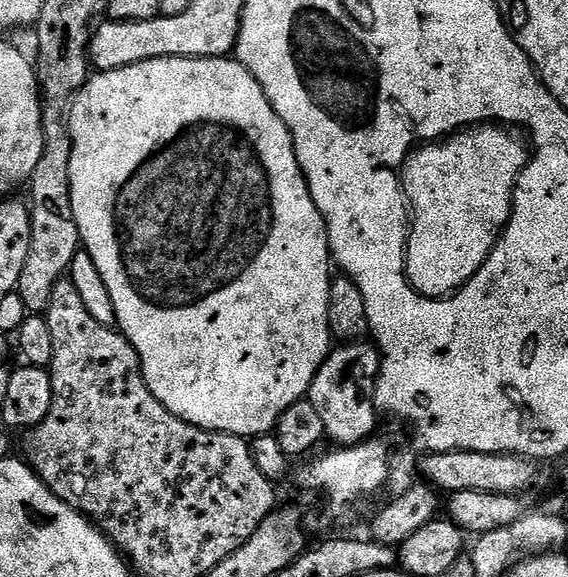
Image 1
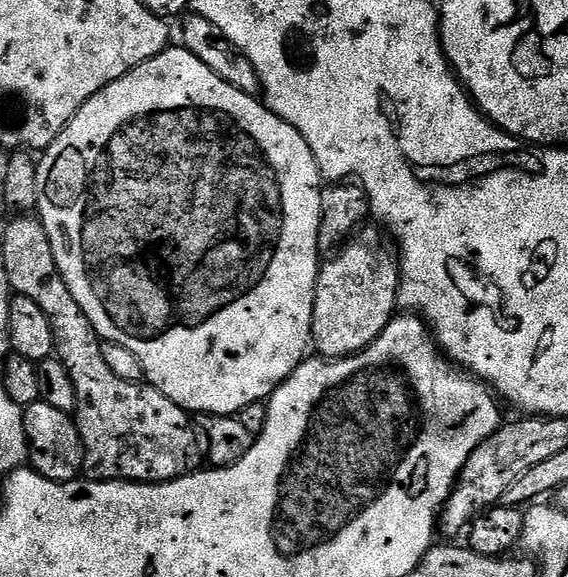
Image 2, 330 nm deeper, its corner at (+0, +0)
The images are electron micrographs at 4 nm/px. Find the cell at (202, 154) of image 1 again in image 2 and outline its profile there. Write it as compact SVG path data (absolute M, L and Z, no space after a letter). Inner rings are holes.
M169 46L154 58L142 62L134 70L127 72L122 78L110 82L110 86L98 90L98 94L94 94L81 106L74 119L64 127L62 134L58 134L55 142L49 148L43 149L41 156L44 157L39 158L36 165L38 202L35 211L38 213L40 225L44 227L50 238L50 250L54 250L54 262L58 262L58 270L62 274L66 286L70 286L70 294L74 294L74 302L78 302L78 306L82 306L82 314L86 314L86 318L94 326L96 335L100 337L101 341L117 344L130 350L130 354L134 354L138 358L138 362L142 362L144 380L158 390L162 390L162 394L166 394L166 398L170 398L178 406L187 408L192 414L200 412L199 414L210 416L236 416L251 403L267 401L268 397L294 374L298 365L304 363L312 344L314 294L316 293L316 279L322 263L322 253L318 242L318 230L322 218L322 198L320 197L322 177L310 146L306 146L306 138L302 138L302 134L298 130L294 130L294 126L290 126L290 122L278 118L278 114L270 111L256 96L246 94L242 90L234 90L234 86L230 86L230 82L218 78L218 74L214 74L214 70L210 70L210 66L206 66L206 62L198 62L198 58L194 58L194 54L190 54L183 46L176 46L176 48Z

